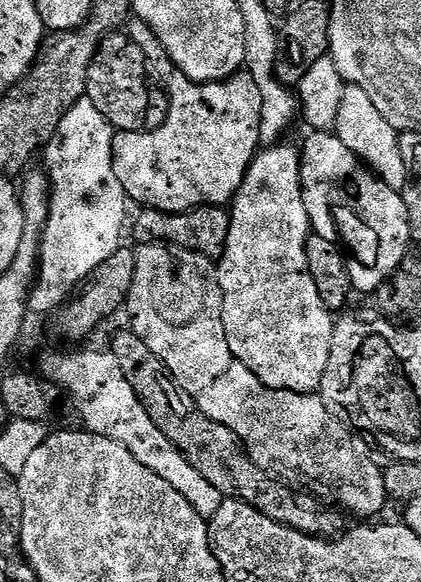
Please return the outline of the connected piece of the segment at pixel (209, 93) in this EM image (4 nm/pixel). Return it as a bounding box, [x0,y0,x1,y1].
[112,16,262,214]

